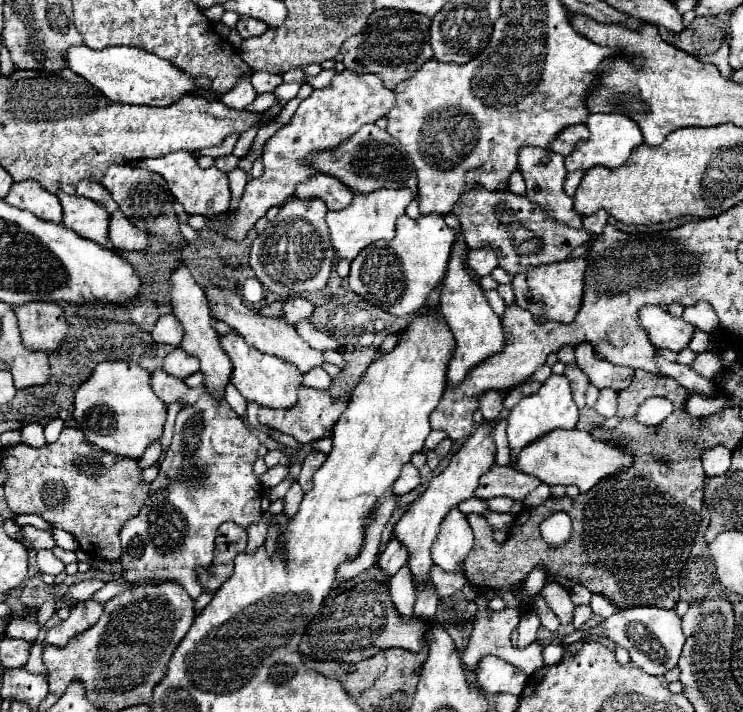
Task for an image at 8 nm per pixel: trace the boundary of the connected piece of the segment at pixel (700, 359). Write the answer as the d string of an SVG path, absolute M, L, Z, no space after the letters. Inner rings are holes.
M705 351L705 353L699 353L699 355L697 355L697 359L695 359L695 363L693 363L693 369L695 369L697 373L701 373L703 377L713 379L713 375L719 373L723 367L721 367L721 361L719 361L719 355L713 355L713 353Z

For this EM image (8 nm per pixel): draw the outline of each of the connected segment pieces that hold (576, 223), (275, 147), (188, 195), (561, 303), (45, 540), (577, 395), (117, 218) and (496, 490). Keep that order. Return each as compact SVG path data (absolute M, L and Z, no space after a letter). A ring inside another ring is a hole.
M525 147L521 149L521 159L519 159L519 169L521 169L521 175L527 183L527 199L531 203L537 203L539 207L543 207L543 211L547 215L553 215L553 219L569 225L569 227L577 227L581 229L581 221L583 217L579 213L573 211L573 199L569 195L565 195L563 191L563 181L565 181L565 175L567 175L567 169L563 165L563 157L561 155L549 155L549 151L541 151L537 147ZM543 157L551 157L551 161L547 161L545 165L541 163Z
M341 71L337 73L331 83L323 89L313 89L313 93L301 101L297 113L293 119L283 125L267 143L263 149L263 163L265 171L259 179L251 179L245 187L245 193L233 213L227 213L225 221L209 221L209 229L221 233L223 237L229 237L233 241L243 241L249 229L261 219L269 207L283 205L289 197L293 197L295 185L299 181L305 181L313 175L317 175L315 169L309 165L303 165L301 159L305 159L311 151L319 149L333 149L339 143L347 141L351 135L355 135L365 123L375 123L377 119L385 117L389 109L393 107L395 91L387 89L383 81L377 75L357 75L353 71Z
M175 151L157 159L141 159L137 163L133 163L133 167L139 169L147 169L153 171L157 175L161 175L167 185L169 191L173 193L173 197L185 207L185 211L189 215L203 215L203 217L213 217L217 213L225 213L229 209L229 201L231 201L231 191L229 191L229 179L223 171L219 171L217 167L209 167L209 169L201 169L197 165L197 159L193 153L187 151Z
M567 259L557 261L551 265L541 267L529 267L527 273L521 273L513 279L513 291L517 297L517 305L525 311L529 311L539 323L547 321L559 321L559 323L571 323L575 315L581 309L583 301L583 275L585 275L587 261L585 259Z
M23 527L23 537L31 543L33 549L53 549L55 539L53 533L47 529L35 529L35 527Z
M575 365L575 367L565 367L565 375L571 383L571 393L573 393L573 401L579 409L585 407L585 391L589 387L589 379L587 375Z
M115 211L111 215L109 239L117 251L145 251L149 247L149 233L133 227L133 223L129 223L121 211Z
M493 467L481 477L479 487L475 491L477 499L493 499L493 497L513 497L515 501L523 501L541 481L525 475L513 467Z

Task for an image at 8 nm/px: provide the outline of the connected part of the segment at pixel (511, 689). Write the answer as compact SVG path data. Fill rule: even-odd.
M485 657L485 659L481 659L481 663L477 667L475 681L483 693L521 695L525 683L527 683L527 675L503 659Z

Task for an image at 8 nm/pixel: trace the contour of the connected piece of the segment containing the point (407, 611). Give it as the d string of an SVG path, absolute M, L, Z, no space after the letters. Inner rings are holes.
M409 565L399 569L397 575L391 577L389 593L391 593L391 601L393 601L393 607L397 609L397 613L403 619L409 619L413 613L413 603L415 603L415 595L417 595L413 579L411 579Z

